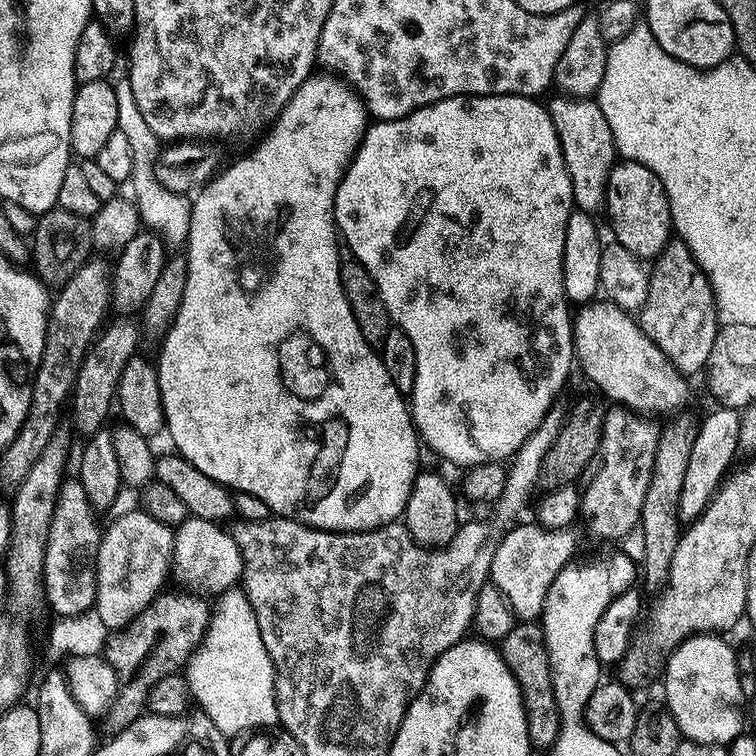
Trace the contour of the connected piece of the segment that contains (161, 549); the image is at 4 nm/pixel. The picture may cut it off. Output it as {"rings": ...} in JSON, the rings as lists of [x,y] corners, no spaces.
{"rings":[[[142,510],[136,512],[124,512],[112,525],[103,529],[100,538],[100,549],[96,555],[96,603],[95,612],[108,630],[124,630],[140,614],[152,605],[153,600],[161,595],[160,586],[164,578],[170,574],[170,563],[172,560],[172,546],[174,543],[174,532],[171,527],[158,518],[150,518]]]}

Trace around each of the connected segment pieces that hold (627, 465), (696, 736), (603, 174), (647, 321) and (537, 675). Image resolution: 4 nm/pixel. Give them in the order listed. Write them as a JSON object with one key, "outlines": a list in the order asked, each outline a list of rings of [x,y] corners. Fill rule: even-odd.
{"outlines":[[[[612,406],[604,413],[598,453],[600,469],[587,477],[588,485],[580,492],[578,511],[585,530],[596,540],[620,540],[637,531],[658,439],[657,429],[652,429],[651,422],[643,418],[648,419],[625,406]]],[[[720,634],[688,637],[672,649],[663,669],[666,707],[678,722],[681,737],[699,744],[728,746],[745,727],[740,703],[746,699],[746,693],[740,684],[738,656],[732,653],[733,645],[724,638]]],[[[556,94],[546,107],[554,122],[554,130],[560,135],[562,158],[572,187],[573,205],[581,212],[596,214],[603,209],[608,194],[610,170],[618,162],[616,143],[610,134],[610,122],[602,114],[600,105],[592,98],[577,98]]],[[[669,239],[659,256],[651,261],[648,289],[645,302],[638,311],[638,323],[644,334],[658,345],[665,358],[676,367],[677,372],[689,374],[688,372],[703,373],[705,371],[717,331],[716,300],[712,297],[712,287],[708,285],[707,276],[700,269],[696,259],[692,257],[691,250],[684,245],[683,240]]],[[[516,622],[512,629],[499,641],[498,651],[501,659],[516,679],[520,687],[520,697],[524,703],[528,743],[533,749],[551,749],[560,733],[560,715],[552,689],[552,671],[548,661],[548,651],[544,648],[544,629],[536,622]]]]}

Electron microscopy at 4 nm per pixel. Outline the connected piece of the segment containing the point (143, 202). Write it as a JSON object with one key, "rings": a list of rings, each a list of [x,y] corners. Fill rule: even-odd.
{"rings":[[[120,82],[115,85],[115,89],[118,98],[118,128],[122,130],[122,134],[126,134],[126,139],[130,142],[130,151],[134,154],[134,170],[130,187],[132,187],[131,195],[139,212],[139,223],[145,229],[155,232],[169,249],[176,248],[179,244],[181,247],[187,241],[190,230],[192,209],[189,197],[170,191],[159,180],[157,167],[162,155],[162,142],[156,137],[154,130],[146,126],[146,118],[142,118],[142,110],[138,110],[138,102],[134,102],[130,85]]]}

